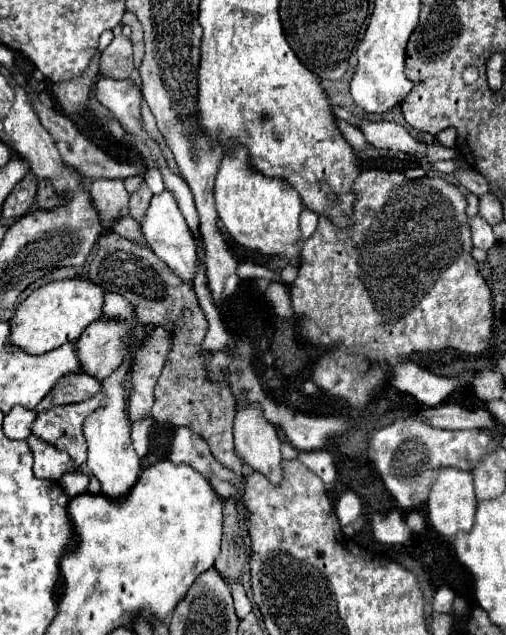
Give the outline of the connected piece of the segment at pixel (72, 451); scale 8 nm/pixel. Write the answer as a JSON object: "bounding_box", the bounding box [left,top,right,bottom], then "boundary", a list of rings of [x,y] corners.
{"bounding_box":[33,394,101,466],"boundary":[[[101,394],[77,404],[63,404],[41,412],[33,422],[33,434],[45,442],[55,444],[57,448],[67,450],[69,456],[81,466],[87,458],[87,444],[81,434],[81,426],[85,416],[93,412],[99,402]]]}

